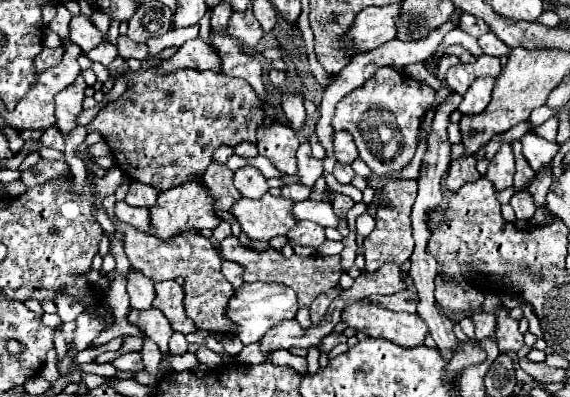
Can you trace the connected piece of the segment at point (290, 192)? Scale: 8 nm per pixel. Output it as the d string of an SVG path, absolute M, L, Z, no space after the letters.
M286 183L286 185L280 187L280 191L282 191L282 197L294 199L294 201L304 201L304 199L310 197L310 189L308 187L302 187L298 183L290 183L290 185Z

